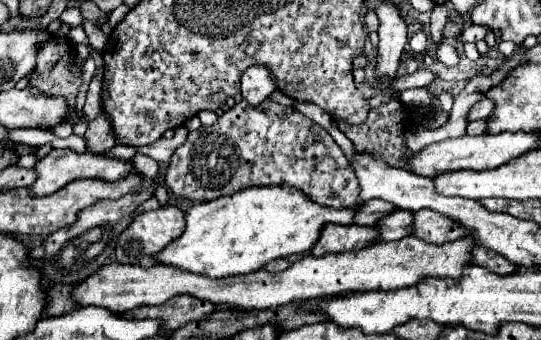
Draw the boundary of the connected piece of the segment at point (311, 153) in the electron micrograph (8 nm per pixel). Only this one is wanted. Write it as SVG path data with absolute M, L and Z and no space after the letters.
M266 98L258 106L244 104L240 100L234 108L226 110L212 126L200 126L198 130L190 132L186 142L176 148L176 152L170 158L170 164L164 174L164 186L170 188L176 196L188 198L194 202L204 200L216 200L220 196L234 194L242 188L250 186L272 186L272 184L288 184L296 186L302 192L306 192L314 202L334 208L350 208L358 202L358 178L354 176L354 170L340 150L340 146L332 140L332 136L308 120L304 114L300 114L292 106L282 106Z

